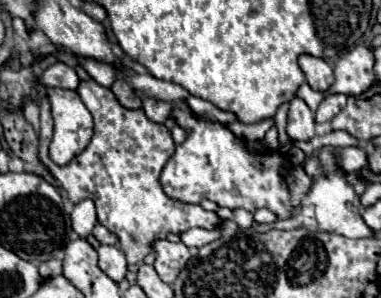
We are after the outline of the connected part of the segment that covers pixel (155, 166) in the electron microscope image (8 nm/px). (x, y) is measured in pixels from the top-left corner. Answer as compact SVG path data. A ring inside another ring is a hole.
M94 79L80 81L78 95L86 109L94 117L94 135L88 147L72 159L72 163L56 165L48 155L52 141L50 105L44 99L40 103L40 161L50 169L60 185L66 187L72 203L92 199L96 203L98 221L118 237L120 249L126 253L130 265L142 263L152 251L152 239L166 239L168 233L184 233L192 227L216 229L220 219L212 211L204 211L200 205L172 199L164 193L160 183L160 171L164 163L174 155L174 141L164 125L146 119L144 111L124 109L110 89L100 87Z

